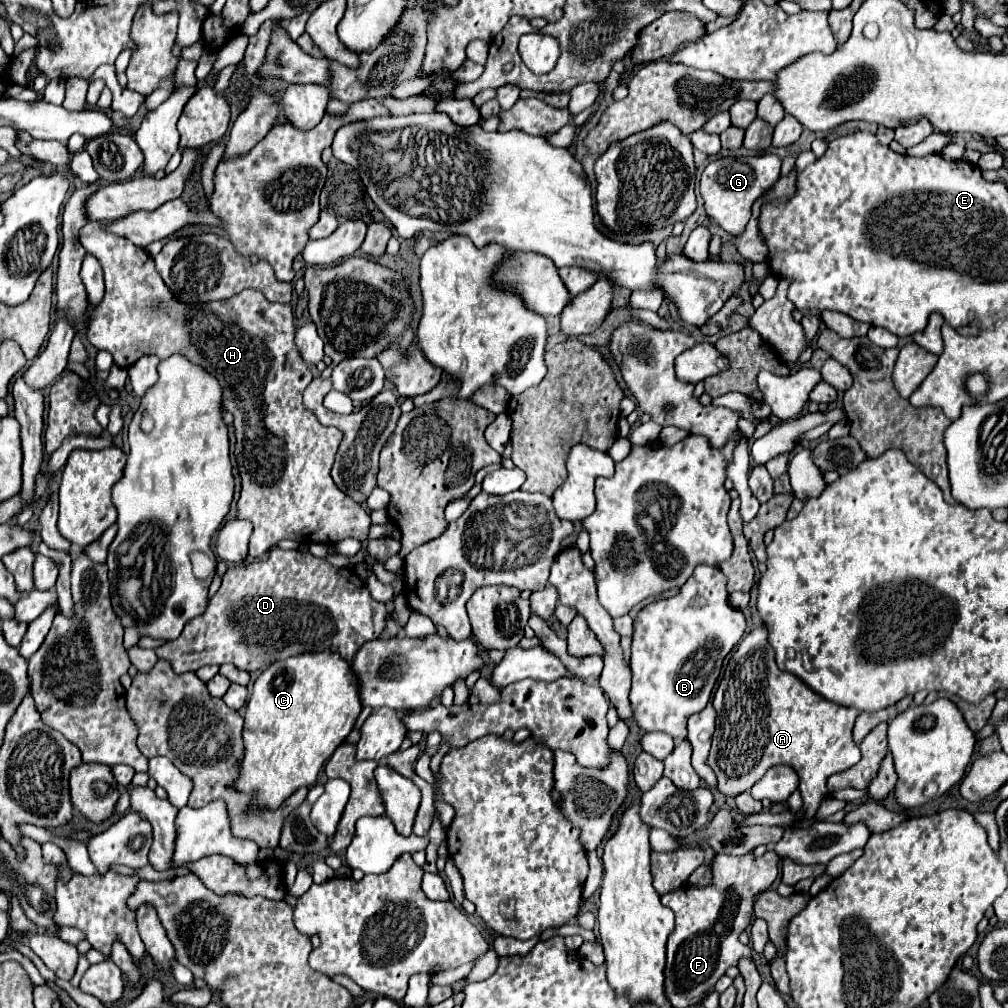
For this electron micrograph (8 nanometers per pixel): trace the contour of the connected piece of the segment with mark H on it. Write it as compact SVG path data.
M88 221L80 229L80 243L100 261L106 281L104 301L88 317L88 341L96 349L108 351L114 357L114 363L124 369L134 365L142 355L168 359L170 355L180 353L218 379L222 387L222 411L232 413L236 427L234 455L242 477L238 517L248 519L254 525L248 551L250 559L264 555L280 539L296 539L306 545L334 545L346 537L354 537L364 543L368 539L370 515L362 505L344 495L330 477L336 445L340 445L340 431L336 427L320 425L302 405L302 391L312 381L312 373L304 361L300 361L300 353L294 345L296 327L292 307L288 303L270 303L254 289L246 289L228 301L182 303L166 287L162 277L156 273L154 259L142 247L136 247L124 237L102 231L102 225L102 221Z

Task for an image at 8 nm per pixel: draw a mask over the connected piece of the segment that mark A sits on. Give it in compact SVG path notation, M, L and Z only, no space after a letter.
M764 625L752 629L736 649L730 653L728 665L724 669L724 677L714 695L716 717L716 733L712 737L712 749L708 755L708 765L718 777L718 789L724 795L738 795L748 791L770 767L774 765L790 765L800 777L800 793L804 799L804 807L798 813L798 825L810 827L814 823L812 813L816 813L816 805L826 797L826 779L834 773L840 773L860 761L860 749L852 739L852 727L858 717L856 709L842 707L830 703L828 699L814 693L806 687L796 675L780 671L774 661L774 651L766 641Z

